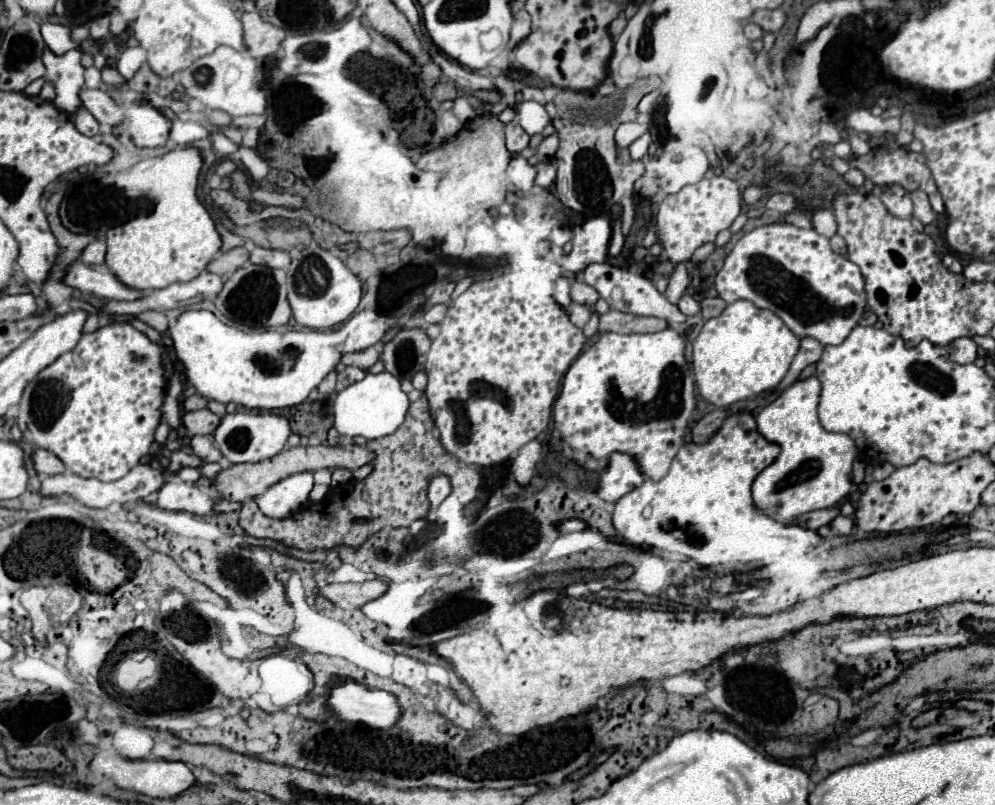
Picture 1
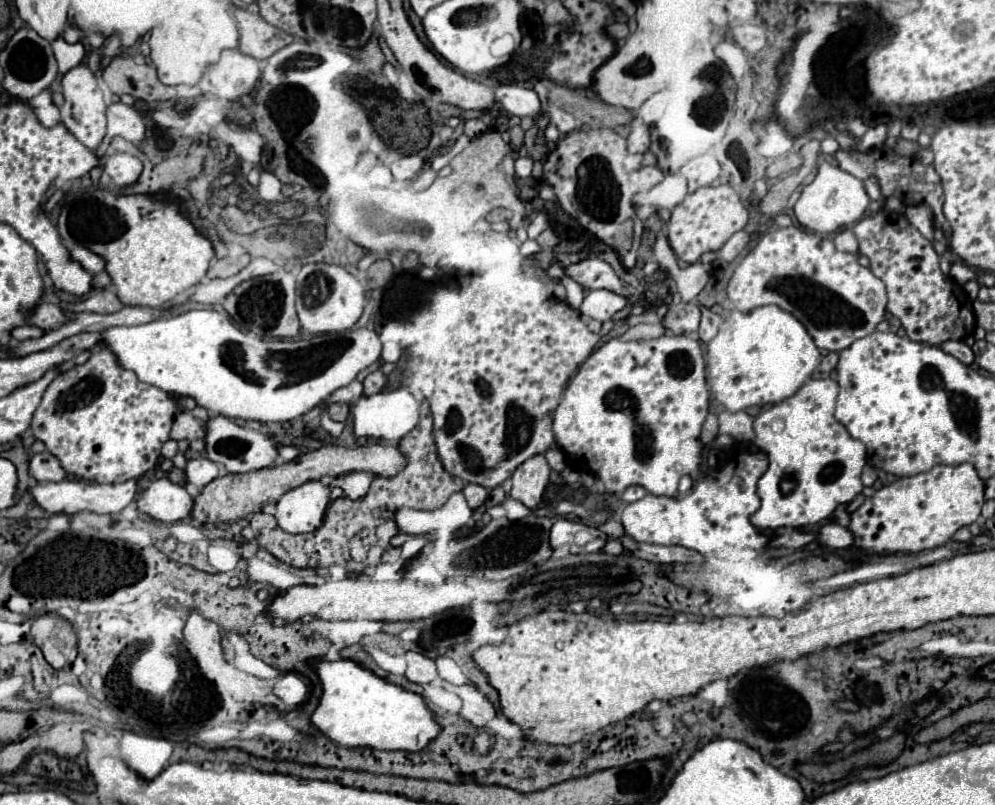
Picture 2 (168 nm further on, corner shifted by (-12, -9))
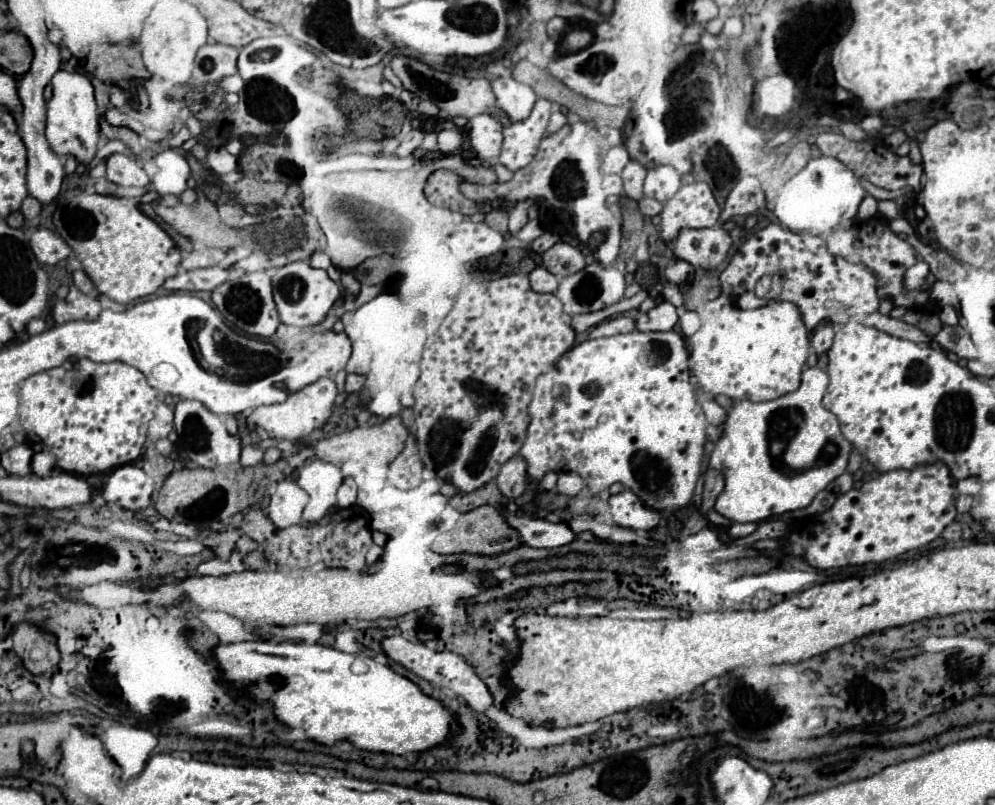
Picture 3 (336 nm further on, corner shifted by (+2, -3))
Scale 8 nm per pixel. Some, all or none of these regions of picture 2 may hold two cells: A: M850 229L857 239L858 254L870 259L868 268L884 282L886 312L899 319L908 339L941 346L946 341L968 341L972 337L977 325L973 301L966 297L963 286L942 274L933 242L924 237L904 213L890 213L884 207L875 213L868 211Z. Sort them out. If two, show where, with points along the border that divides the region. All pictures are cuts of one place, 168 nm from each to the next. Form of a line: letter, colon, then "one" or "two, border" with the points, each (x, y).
A: one

